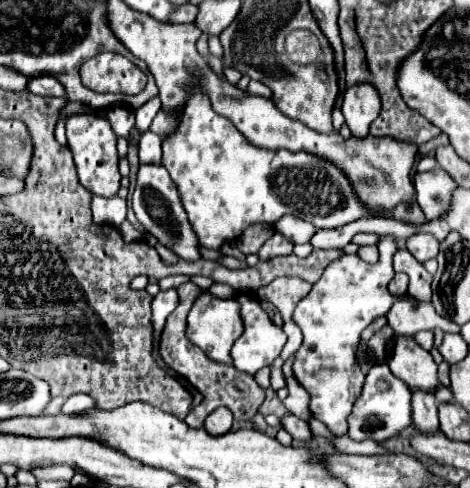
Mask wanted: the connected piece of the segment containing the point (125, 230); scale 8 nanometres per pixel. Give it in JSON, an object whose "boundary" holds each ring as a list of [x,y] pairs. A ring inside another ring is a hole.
{"boundary":[[[124,220],[119,227],[119,231],[127,243],[139,241],[143,238],[143,233],[139,232],[128,220]],[[139,238],[140,239],[137,239]]]}

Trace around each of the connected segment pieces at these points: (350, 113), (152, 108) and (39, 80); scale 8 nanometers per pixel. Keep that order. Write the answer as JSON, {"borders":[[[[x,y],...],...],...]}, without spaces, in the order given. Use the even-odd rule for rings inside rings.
{"borders":[[[[356,85],[348,87],[344,93],[342,113],[346,117],[346,125],[354,137],[368,137],[370,123],[380,113],[380,97],[372,85]]],[[[154,97],[150,99],[146,105],[142,105],[140,109],[136,109],[136,127],[140,133],[146,133],[152,125],[152,119],[156,117],[156,113],[160,111],[160,99]]],[[[40,75],[40,77],[28,77],[28,85],[26,89],[30,93],[36,93],[36,95],[48,95],[48,97],[66,97],[66,91],[64,87],[54,79],[54,77],[48,77],[48,75]]]]}

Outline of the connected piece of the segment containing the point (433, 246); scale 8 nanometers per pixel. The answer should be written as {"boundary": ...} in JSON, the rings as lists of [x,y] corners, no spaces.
{"boundary":[[[416,233],[406,239],[406,249],[420,261],[424,263],[426,259],[432,259],[438,255],[438,239],[432,237],[430,233]]]}

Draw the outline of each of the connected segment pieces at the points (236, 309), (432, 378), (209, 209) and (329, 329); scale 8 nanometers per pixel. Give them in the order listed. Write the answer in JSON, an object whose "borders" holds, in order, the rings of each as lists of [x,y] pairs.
{"borders":[[[[202,291],[198,299],[194,301],[190,313],[188,313],[188,339],[198,345],[206,357],[220,363],[232,363],[230,349],[232,343],[244,333],[244,323],[240,315],[240,303],[236,299],[218,299],[210,291]]],[[[394,337],[390,341],[392,347],[388,351],[388,365],[390,371],[404,383],[408,383],[410,391],[426,391],[434,393],[438,389],[438,377],[432,355],[424,351],[414,339],[410,337]]],[[[191,81],[186,86],[190,94],[184,107],[184,119],[180,123],[180,129],[176,135],[166,137],[162,144],[162,165],[168,169],[172,181],[178,187],[180,201],[184,203],[184,211],[188,215],[188,221],[192,229],[196,231],[198,241],[208,249],[218,249],[226,241],[236,241],[242,231],[248,225],[254,223],[276,223],[284,215],[294,215],[300,219],[310,221],[316,225],[316,229],[336,229],[346,223],[358,221],[362,217],[390,217],[415,225],[423,224],[426,218],[416,200],[411,204],[401,203],[390,211],[372,211],[368,209],[352,189],[352,183],[336,165],[330,161],[324,161],[324,157],[316,157],[314,153],[304,151],[268,151],[268,149],[256,149],[252,147],[244,135],[234,127],[232,121],[226,117],[220,117],[212,105],[207,94],[203,92],[199,82]]],[[[380,235],[378,263],[370,265],[354,255],[344,255],[342,259],[330,263],[322,277],[312,285],[308,297],[304,297],[292,313],[294,323],[302,329],[304,335],[302,347],[294,353],[294,377],[312,397],[312,415],[322,421],[334,435],[344,435],[348,431],[348,415],[364,385],[366,373],[356,361],[360,333],[376,317],[386,315],[396,301],[407,296],[392,295],[388,291],[388,283],[394,277],[392,255],[396,249],[398,245],[392,235]]]]}

